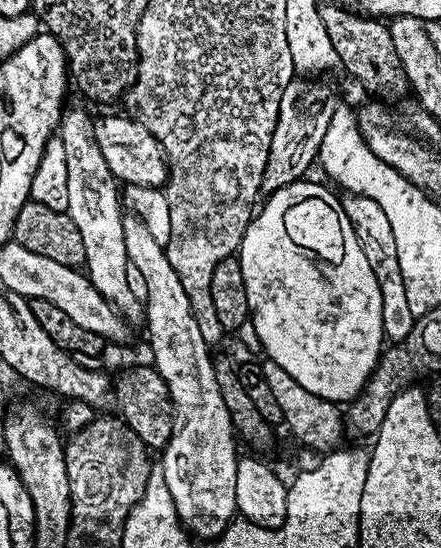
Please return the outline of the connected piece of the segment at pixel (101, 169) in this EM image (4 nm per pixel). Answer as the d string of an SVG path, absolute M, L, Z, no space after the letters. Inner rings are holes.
M84 111L63 112L58 128L58 138L66 149L66 197L68 198L67 214L74 221L78 233L82 237L84 263L88 280L119 311L129 324L143 324L146 319L146 307L134 297L130 284L126 281L126 241L124 240L124 218L122 203L116 200L118 180L110 173L110 165L106 165L106 157L102 157L102 149L96 144L93 135L93 116Z

